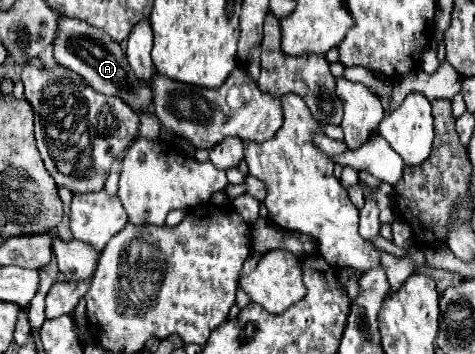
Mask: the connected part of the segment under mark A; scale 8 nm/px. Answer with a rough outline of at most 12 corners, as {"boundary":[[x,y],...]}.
{"boundary":[[62,19],[60,65],[136,113],[150,85],[132,77],[120,43],[80,19]]}

